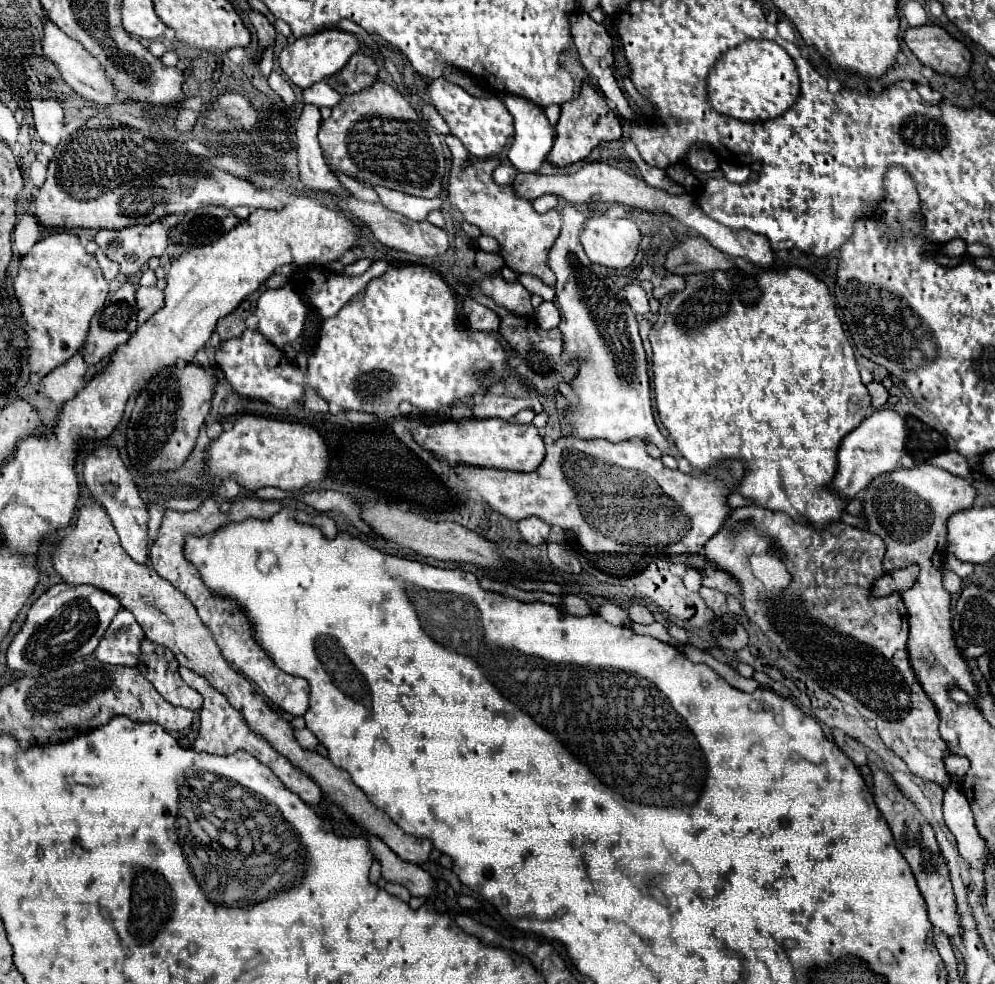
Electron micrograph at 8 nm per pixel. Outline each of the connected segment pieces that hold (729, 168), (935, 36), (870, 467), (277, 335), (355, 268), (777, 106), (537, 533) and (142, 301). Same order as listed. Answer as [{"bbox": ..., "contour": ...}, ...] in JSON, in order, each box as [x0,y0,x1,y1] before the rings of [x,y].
[{"bbox":[721,162,751,182],"contour":[[[721,162],[721,170],[729,182],[745,182],[751,172],[747,166],[737,166],[737,164],[733,166],[729,162]]]},{"bbox":[903,24,971,76],"contour":[[[927,24],[909,28],[905,30],[903,40],[923,66],[933,68],[939,74],[967,76],[971,70],[971,52],[939,26]]]},{"bbox":[833,410,907,498],"contour":[[[877,410],[865,418],[851,434],[847,434],[839,448],[839,464],[833,480],[833,488],[843,498],[853,498],[865,490],[873,478],[883,472],[893,472],[905,454],[907,444],[907,424],[905,418],[895,410]]]},{"bbox":[255,284,309,350],"contour":[[[291,284],[279,290],[265,290],[257,300],[255,316],[259,318],[259,332],[279,350],[293,344],[305,322],[309,304],[295,292]]]},{"bbox":[343,258,373,274],"contour":[[[363,258],[363,260],[357,260],[357,262],[353,262],[353,264],[349,264],[347,268],[345,268],[345,272],[343,274],[363,274],[369,266],[373,264],[373,260],[371,258]]]},{"bbox":[707,40,799,120],"contour":[[[745,40],[727,50],[707,76],[707,100],[715,112],[737,120],[769,120],[781,116],[799,96],[797,68],[777,42]]]},{"bbox":[519,518,551,546],"contour":[[[527,518],[527,520],[521,520],[519,524],[519,532],[523,536],[523,540],[531,546],[539,546],[543,542],[547,542],[547,536],[551,532],[551,526],[539,518]]]},{"bbox":[137,288,165,324],"contour":[[[137,288],[137,306],[139,306],[139,314],[137,314],[137,322],[145,324],[155,312],[159,312],[165,304],[163,300],[163,292],[159,288]]]}]

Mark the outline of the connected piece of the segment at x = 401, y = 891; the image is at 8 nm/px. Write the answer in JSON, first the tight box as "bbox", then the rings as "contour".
{"bbox":[385,882,412,902],"contour":[[[388,882],[385,886],[385,890],[398,898],[401,898],[401,900],[405,902],[409,902],[412,897],[407,888],[398,883]]]}

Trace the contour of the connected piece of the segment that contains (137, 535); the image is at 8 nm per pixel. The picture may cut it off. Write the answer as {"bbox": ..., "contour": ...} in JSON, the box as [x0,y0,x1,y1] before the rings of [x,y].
{"bbox":[85,444,149,562],"contour":[[[99,444],[91,450],[91,454],[85,456],[85,482],[97,502],[101,502],[121,538],[121,546],[127,550],[127,554],[135,562],[147,562],[149,546],[147,546],[147,510],[145,502],[139,496],[139,490],[133,482],[131,472],[127,470],[125,462],[121,460],[121,454],[115,446]]]}

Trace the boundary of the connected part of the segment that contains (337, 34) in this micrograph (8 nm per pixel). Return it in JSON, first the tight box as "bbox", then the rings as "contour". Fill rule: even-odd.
{"bbox":[279,30,359,88],"contour":[[[323,30],[313,36],[297,38],[293,44],[285,46],[279,56],[279,64],[281,64],[281,70],[285,72],[285,76],[293,84],[297,84],[299,88],[309,88],[311,84],[321,82],[327,76],[333,76],[335,72],[339,72],[347,64],[347,60],[351,58],[351,54],[357,52],[357,48],[359,48],[359,42],[349,32]]]}

